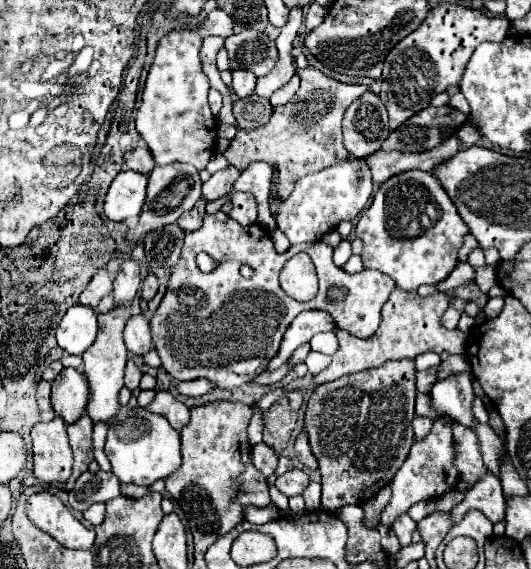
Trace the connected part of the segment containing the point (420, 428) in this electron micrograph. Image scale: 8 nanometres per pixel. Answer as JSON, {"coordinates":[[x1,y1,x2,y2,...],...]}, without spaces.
{"coordinates":[[414,418,414,422,412,422,412,426,414,426,414,434,416,434,416,440,424,440,428,434,430,434,430,430,432,430,432,420,428,420,428,418]]}

